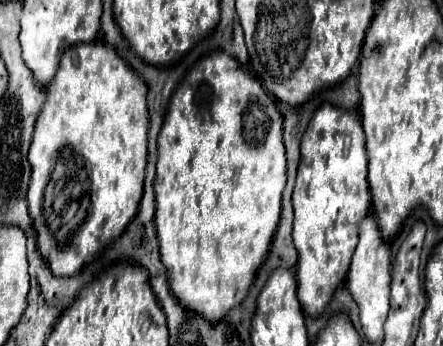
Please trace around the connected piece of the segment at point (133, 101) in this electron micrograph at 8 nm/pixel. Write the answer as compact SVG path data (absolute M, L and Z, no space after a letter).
M94 42L94 44L74 44L74 48L66 48L62 54L62 64L58 66L58 72L54 80L50 82L50 88L46 88L46 100L42 106L42 112L36 120L34 126L34 136L32 144L28 150L28 160L32 166L32 178L30 178L30 188L28 188L28 210L34 220L34 228L38 234L38 252L42 258L50 264L52 272L56 276L74 276L98 250L102 250L106 244L110 244L116 236L124 232L128 222L134 218L140 198L142 198L142 186L144 186L144 176L146 176L146 134L150 128L150 116L148 116L148 84L138 72L134 72L116 52L104 42Z

